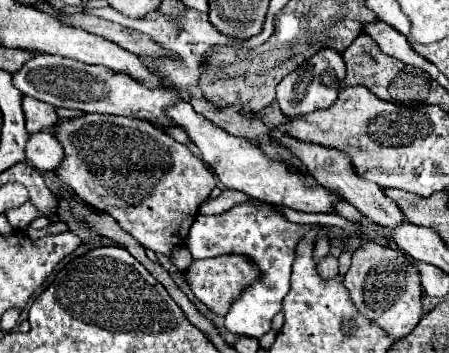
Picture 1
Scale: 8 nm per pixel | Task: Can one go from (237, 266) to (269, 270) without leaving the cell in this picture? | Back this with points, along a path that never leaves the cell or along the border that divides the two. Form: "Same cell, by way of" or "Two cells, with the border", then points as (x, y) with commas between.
Two cells, with the border (199, 260), (215, 258), (221, 255), (240, 255), (256, 264), (259, 276), (252, 284), (245, 287), (239, 293), (239, 296), (232, 300), (230, 305)

